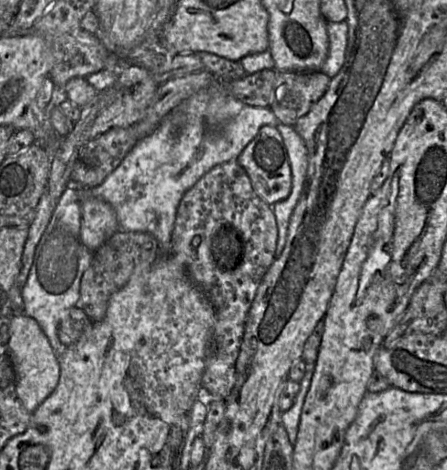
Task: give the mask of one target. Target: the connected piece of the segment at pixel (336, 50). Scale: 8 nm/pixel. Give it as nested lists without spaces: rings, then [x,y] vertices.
[[[328,22],[327,32],[329,38],[328,55],[320,67],[320,71],[334,78],[344,65],[348,44],[348,23]]]

